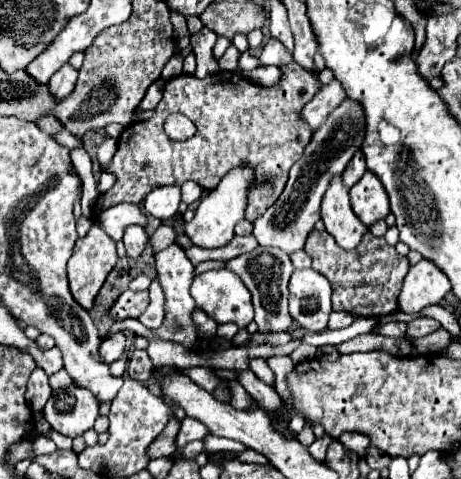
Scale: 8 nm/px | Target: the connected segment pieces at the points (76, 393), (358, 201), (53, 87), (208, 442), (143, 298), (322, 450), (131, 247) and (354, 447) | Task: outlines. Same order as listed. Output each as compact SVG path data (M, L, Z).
M74 385L54 393L44 407L46 421L66 437L78 437L88 431L98 417L98 401Z
M366 171L364 177L350 189L350 203L354 213L358 213L358 217L362 217L362 223L368 227L376 221L386 219L390 213L386 189L370 171Z
M66 63L58 73L54 73L54 77L50 77L48 89L50 89L50 93L52 93L58 101L62 101L62 99L66 99L66 97L74 91L76 79L78 79L78 71L72 69L72 67Z
M209 433L202 439L206 452L214 453L219 451L232 451L234 453L242 452L246 449L245 445L227 438L221 438Z
M124 291L118 297L118 301L112 305L112 309L108 311L108 315L114 317L114 319L118 319L118 321L128 319L128 317L136 319L136 317L140 317L144 313L144 309L146 309L148 303L150 303L148 291L138 291L138 293L136 291Z
M324 433L322 437L318 437L308 449L310 449L310 455L314 455L314 457L318 457L318 461L324 461L324 457L326 457L326 449L328 449L328 445L334 441L334 437L330 437L328 433Z
M130 225L130 227L126 229L122 241L124 241L124 245L126 245L128 257L138 257L138 255L144 251L146 243L148 243L148 235L146 235L146 231L144 231L142 227Z
M342 433L342 437L338 437L338 441L342 445L346 445L346 449L358 453L358 455L364 455L368 445L370 445L370 439L362 433Z

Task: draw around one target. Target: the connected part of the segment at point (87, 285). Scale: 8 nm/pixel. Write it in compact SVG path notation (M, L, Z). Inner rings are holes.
M92 225L88 235L80 237L76 241L74 253L72 253L70 261L68 261L68 283L70 283L70 293L76 299L76 303L80 303L88 311L92 309L94 299L96 299L100 287L104 285L108 273L116 265L116 261L118 261L118 257L116 257L116 243L98 225Z

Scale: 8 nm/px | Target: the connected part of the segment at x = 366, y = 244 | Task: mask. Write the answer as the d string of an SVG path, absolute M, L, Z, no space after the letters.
M312 231L306 239L304 251L312 257L312 267L332 283L334 311L346 311L356 317L380 317L398 309L398 293L408 273L408 259L398 255L384 237L374 237L370 231L358 249L338 249L334 237L326 231Z

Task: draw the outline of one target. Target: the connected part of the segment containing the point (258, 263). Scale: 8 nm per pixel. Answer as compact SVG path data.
M256 247L250 253L244 253L240 257L234 257L226 263L230 271L234 271L244 285L252 293L254 301L254 321L258 325L260 333L280 333L288 331L292 325L292 317L288 313L288 279L294 271L290 257L282 249L270 249L270 247Z

